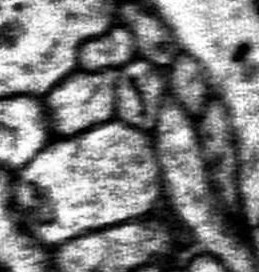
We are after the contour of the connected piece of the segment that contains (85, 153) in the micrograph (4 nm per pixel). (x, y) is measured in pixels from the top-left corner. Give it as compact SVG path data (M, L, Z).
M112 123L109 125L100 125L99 128L91 129L88 133L83 133L79 137L63 139L58 143L60 145L52 144L50 147L44 149L43 153L37 155L37 159L30 161L21 173L24 183L27 184L37 196L39 196L39 201L43 204L44 238L42 237L42 240L46 242L48 246L52 245L51 247L58 247L64 245L67 241L83 237L87 233L96 233L102 229L124 225L127 221L138 221L146 218L146 213L158 203L159 193L161 197L161 170L159 168L159 158L156 154L152 138L148 136L144 130L134 129L133 127L129 127L122 123Z

